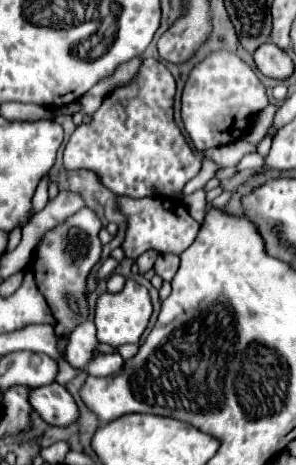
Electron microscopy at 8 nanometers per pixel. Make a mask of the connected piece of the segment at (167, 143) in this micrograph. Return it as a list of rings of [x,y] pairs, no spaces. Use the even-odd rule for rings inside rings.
[[[143,58],[131,82],[107,94],[91,122],[75,128],[63,152],[65,168],[93,170],[111,192],[131,198],[153,196],[155,192],[167,198],[181,196],[185,182],[201,170],[205,154],[191,152],[179,132],[173,120],[173,98],[175,80],[171,72],[163,62]]]

